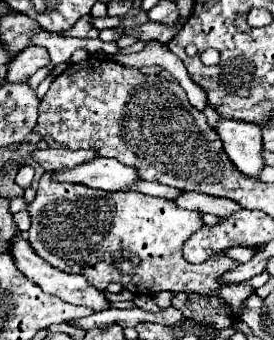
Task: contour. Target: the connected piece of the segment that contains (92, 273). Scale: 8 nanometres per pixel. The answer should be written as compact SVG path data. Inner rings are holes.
M46 171L38 183L36 199L28 207L32 215L32 227L28 231L28 241L32 249L48 261L52 267L64 273L80 273L96 289L106 289L108 283L116 281L134 295L154 295L158 291L192 291L208 297L218 297L218 291L232 285L222 281L222 275L236 265L238 261L230 259L224 253L212 255L204 263L188 263L182 255L182 245L204 227L202 215L198 211L180 209L170 199L142 195L138 191L128 193L108 193L84 187L82 183L58 183L52 177L52 171Z

